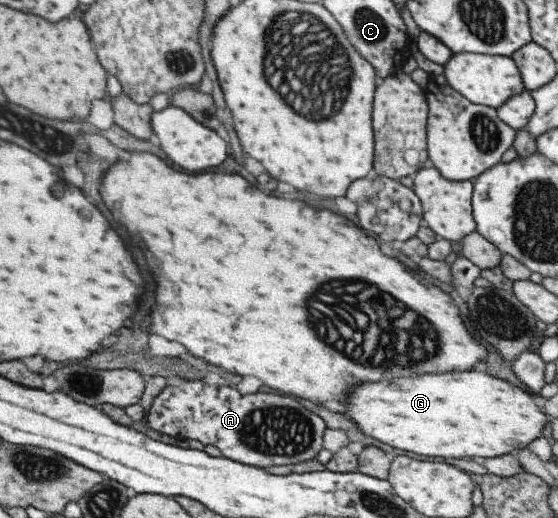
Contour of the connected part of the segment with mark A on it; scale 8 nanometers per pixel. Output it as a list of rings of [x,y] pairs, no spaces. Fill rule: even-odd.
[[[181,379],[178,386],[165,385],[153,398],[146,410],[146,422],[160,432],[176,439],[191,438],[201,444],[211,444],[220,450],[223,457],[241,464],[266,467],[295,464],[315,458],[322,448],[324,420],[299,402],[285,396],[265,392],[240,394],[235,387],[203,383],[202,380]]]

